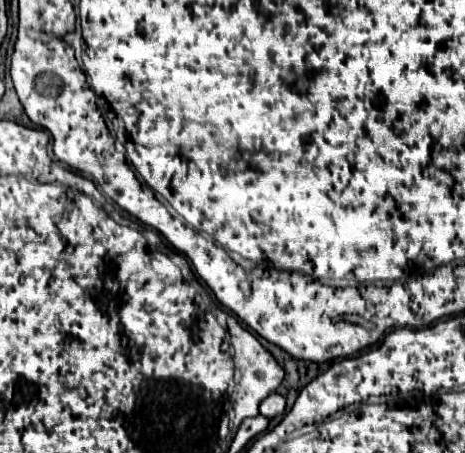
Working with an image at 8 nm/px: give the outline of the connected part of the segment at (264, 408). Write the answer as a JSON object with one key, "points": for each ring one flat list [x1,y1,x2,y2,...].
{"points":[[271,394,271,396,267,396,267,398,261,402,259,410,261,410,261,414,267,416,267,418,279,416,279,414,283,414,283,410,285,410,285,398,283,398,281,394]]}

